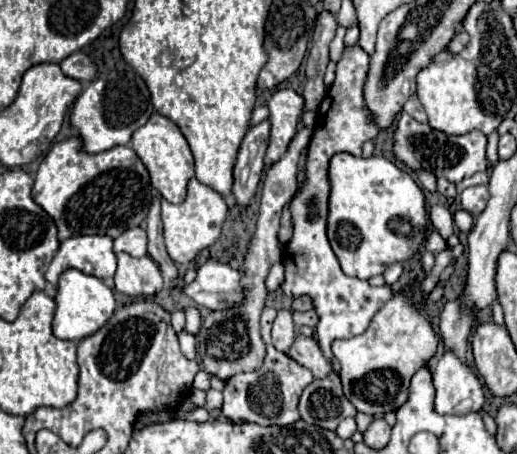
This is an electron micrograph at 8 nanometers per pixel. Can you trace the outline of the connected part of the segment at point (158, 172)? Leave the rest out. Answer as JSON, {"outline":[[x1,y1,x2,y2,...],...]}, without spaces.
{"outline":[[153,112,151,118,147,120,147,124,143,124,139,130,135,130,135,134,131,138,131,146,137,152,137,156,141,158,141,162,145,164,145,168,149,170,151,186,157,188,159,194,167,202,171,202,171,204,183,202,185,194,187,194,187,182,189,182,189,178,195,176,195,166,193,166,191,148,189,148,185,136,181,134,179,126,175,122,171,122,169,118]]}

